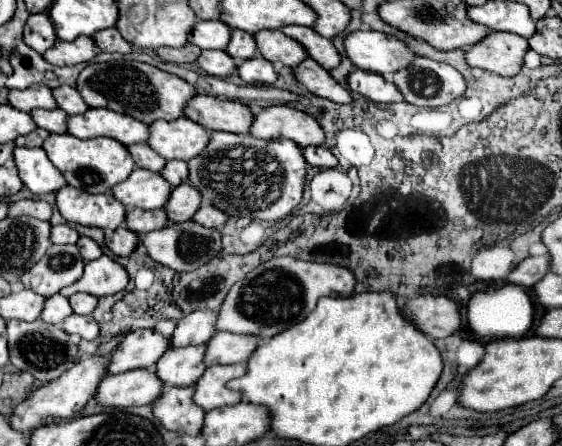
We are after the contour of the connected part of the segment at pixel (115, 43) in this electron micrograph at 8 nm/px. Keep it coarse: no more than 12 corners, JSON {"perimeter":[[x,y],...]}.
{"perimeter":[[116,27],[98,31],[100,51],[130,53],[132,45]]}

